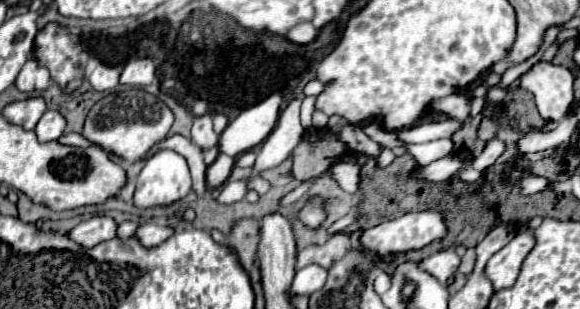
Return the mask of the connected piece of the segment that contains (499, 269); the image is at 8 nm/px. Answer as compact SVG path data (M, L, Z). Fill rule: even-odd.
M531 233L515 235L505 247L493 253L485 265L485 275L491 279L495 291L507 289L519 277L519 269L527 253L533 249L535 237Z

